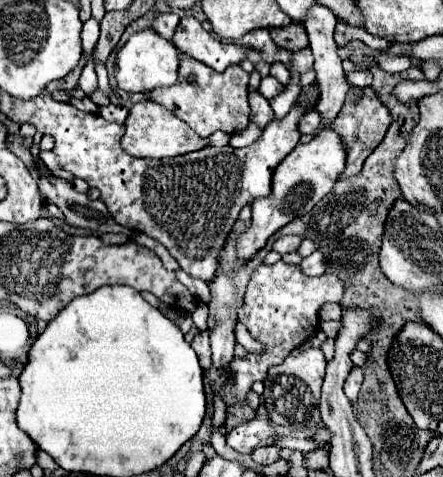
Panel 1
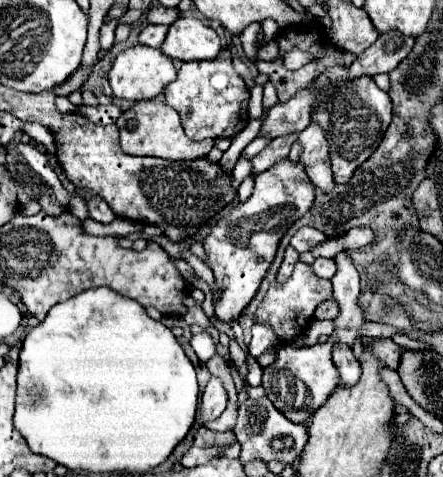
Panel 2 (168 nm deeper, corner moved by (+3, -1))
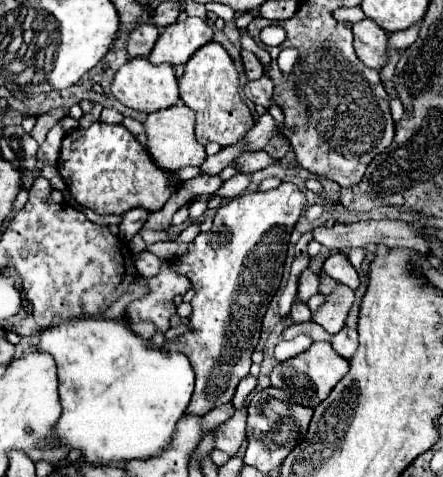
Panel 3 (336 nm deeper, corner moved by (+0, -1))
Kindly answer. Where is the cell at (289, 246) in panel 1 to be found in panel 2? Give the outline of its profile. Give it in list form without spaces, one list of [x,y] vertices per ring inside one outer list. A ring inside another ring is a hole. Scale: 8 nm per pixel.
[[[304,226],[304,228],[300,228],[300,230],[292,236],[290,246],[296,248],[298,252],[308,252],[310,248],[318,246],[318,244],[324,242],[324,240],[326,240],[326,238],[324,238],[324,234],[322,234],[320,230],[316,230],[316,228],[312,228],[312,226]]]

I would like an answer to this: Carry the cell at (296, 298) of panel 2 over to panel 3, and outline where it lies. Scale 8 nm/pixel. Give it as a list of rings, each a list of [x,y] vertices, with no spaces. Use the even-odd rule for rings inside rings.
[[[305,268],[299,276],[299,288],[297,288],[297,300],[307,304],[311,296],[319,294],[319,278],[311,272],[311,268]]]

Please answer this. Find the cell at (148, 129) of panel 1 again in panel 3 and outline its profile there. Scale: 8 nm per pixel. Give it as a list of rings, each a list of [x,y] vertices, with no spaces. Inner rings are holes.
[[[175,104],[157,112],[147,114],[147,120],[143,122],[147,132],[147,150],[157,166],[165,170],[179,170],[185,166],[201,166],[207,158],[205,146],[201,146],[195,140],[193,134],[193,112],[185,104]]]

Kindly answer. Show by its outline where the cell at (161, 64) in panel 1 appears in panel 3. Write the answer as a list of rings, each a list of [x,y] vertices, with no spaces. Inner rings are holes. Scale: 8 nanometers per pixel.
[[[131,58],[127,60],[115,74],[113,84],[111,84],[113,96],[139,112],[155,112],[161,108],[169,108],[179,100],[179,86],[177,86],[177,76],[171,64],[151,64],[147,58]]]

